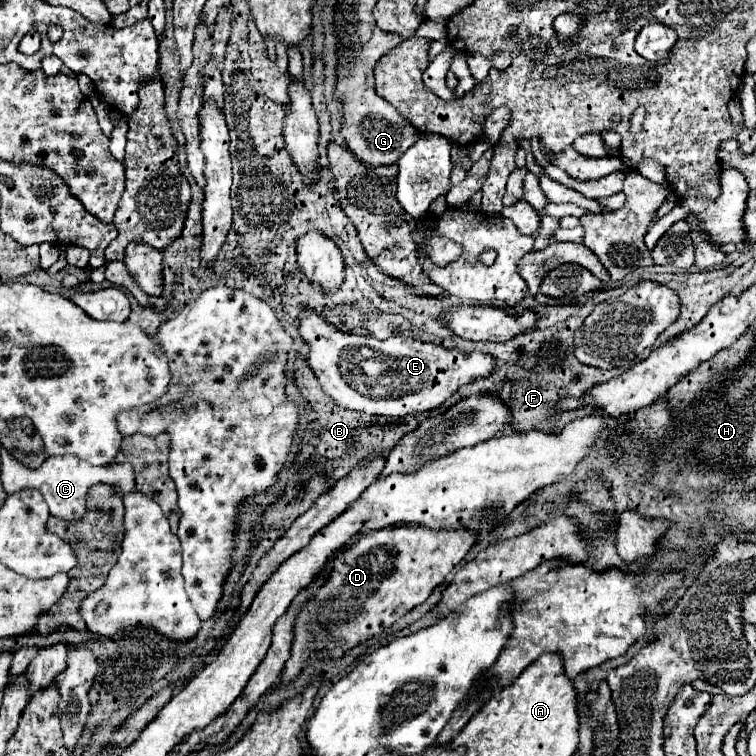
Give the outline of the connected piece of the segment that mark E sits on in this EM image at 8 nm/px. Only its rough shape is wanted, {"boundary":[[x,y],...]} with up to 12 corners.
{"boundary":[[300,312],[342,408],[408,416],[496,370],[490,354],[376,340]]}

